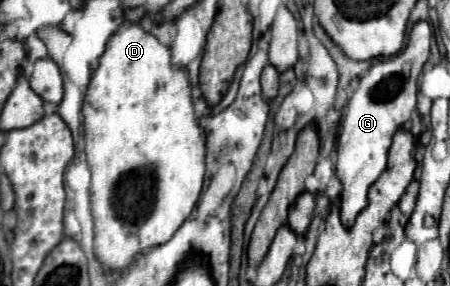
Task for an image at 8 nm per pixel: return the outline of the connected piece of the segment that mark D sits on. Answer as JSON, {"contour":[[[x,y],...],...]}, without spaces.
{"contour":[[[125,20],[111,34],[99,66],[93,70],[81,112],[85,156],[91,170],[95,254],[103,268],[123,270],[145,248],[165,244],[193,212],[205,180],[207,134],[193,110],[187,70],[173,66],[171,48],[143,30],[139,20]]]}

